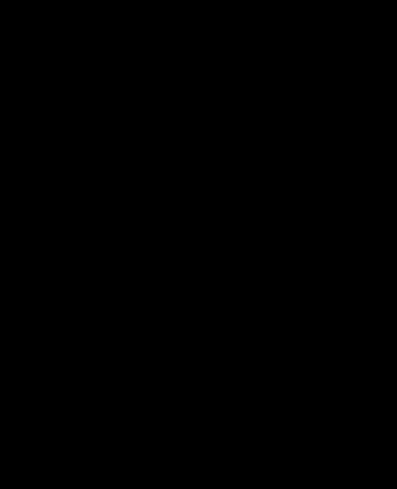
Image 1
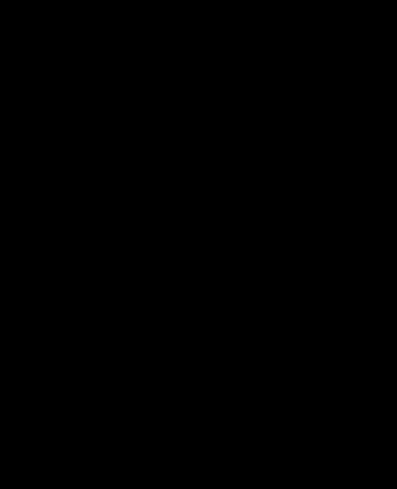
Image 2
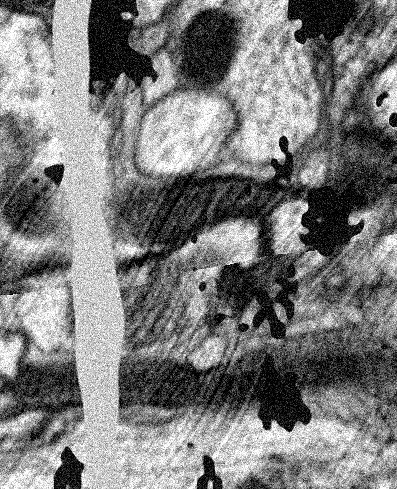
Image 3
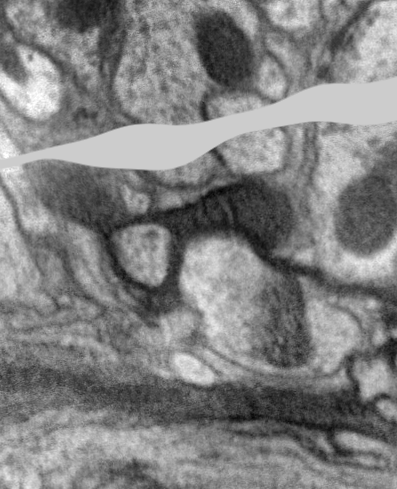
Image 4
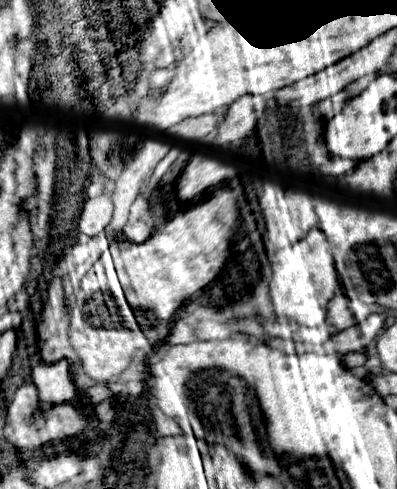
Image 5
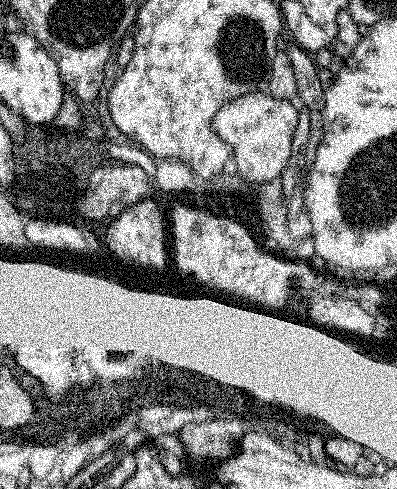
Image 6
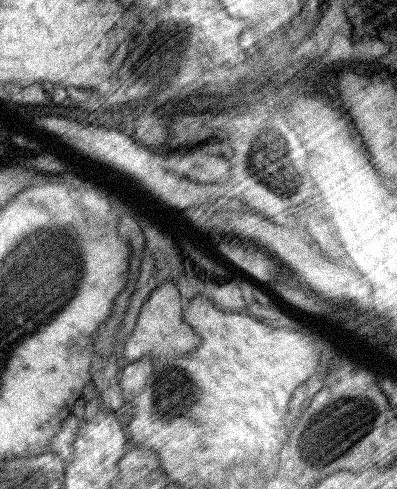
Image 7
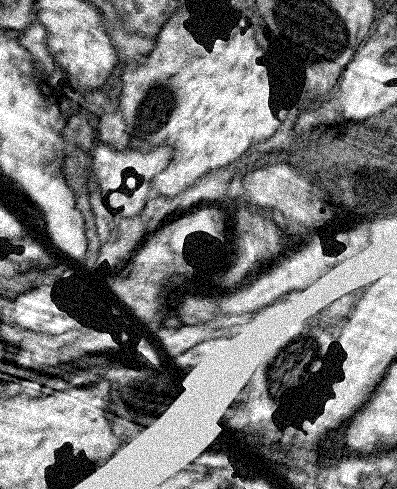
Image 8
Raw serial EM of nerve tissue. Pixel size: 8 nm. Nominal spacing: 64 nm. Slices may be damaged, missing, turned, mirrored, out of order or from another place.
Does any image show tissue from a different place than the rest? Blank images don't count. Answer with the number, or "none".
none

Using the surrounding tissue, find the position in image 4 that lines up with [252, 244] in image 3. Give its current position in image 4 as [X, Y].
[187, 270]

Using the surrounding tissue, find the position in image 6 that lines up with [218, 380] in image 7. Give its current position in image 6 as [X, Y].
[201, 72]

